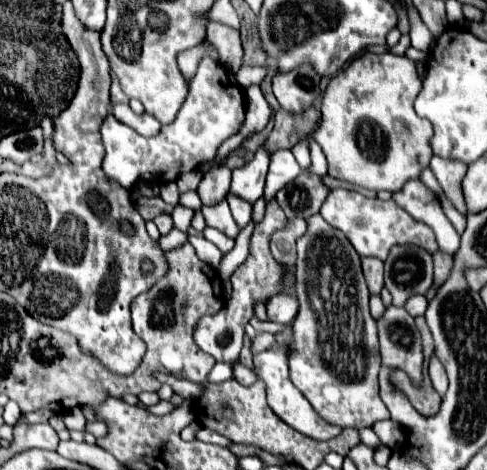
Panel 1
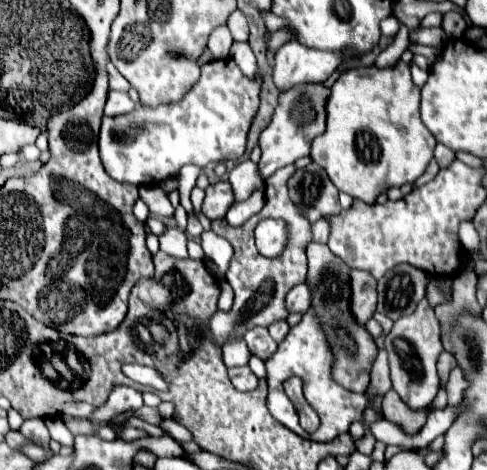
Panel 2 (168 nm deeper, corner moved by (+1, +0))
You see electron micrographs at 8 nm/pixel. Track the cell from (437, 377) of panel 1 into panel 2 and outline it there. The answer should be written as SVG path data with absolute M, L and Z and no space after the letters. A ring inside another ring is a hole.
M452 368L450 370L450 376L448 376L448 382L446 382L446 392L448 392L448 404L454 406L460 402L460 396L462 396L462 388L466 388L466 380L464 380L464 374L460 368Z

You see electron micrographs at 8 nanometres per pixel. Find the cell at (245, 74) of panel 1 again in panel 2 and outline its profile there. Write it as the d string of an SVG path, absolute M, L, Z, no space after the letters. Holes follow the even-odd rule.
M284 28L274 32L271 36L271 39L268 43L267 56L270 62L273 62L274 54L277 49L284 44L285 42L294 39L296 37L296 33L292 28Z

